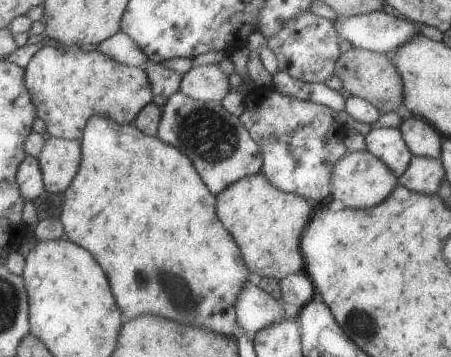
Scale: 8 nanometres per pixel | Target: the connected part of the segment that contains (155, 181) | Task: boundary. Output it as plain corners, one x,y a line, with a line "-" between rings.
96,114
88,119
83,131
81,152
80,169
65,191
64,206
59,218
65,229
65,237
90,251
94,259
100,264
100,267
106,272
114,299
117,301
124,319
131,320
138,317
138,315
142,315
142,313
152,313
152,315
160,315
164,319
178,321
182,325
204,328
215,334
218,333
218,335
223,335
231,340
236,339
237,341
238,337
243,333
243,327
238,323
235,303
245,283
250,280
256,280
255,275
249,270
238,244
224,227
216,213
216,196
212,195
208,187
202,183
200,174
196,171
190,159
179,149
164,143
160,138
144,135
142,131
132,124
122,125

